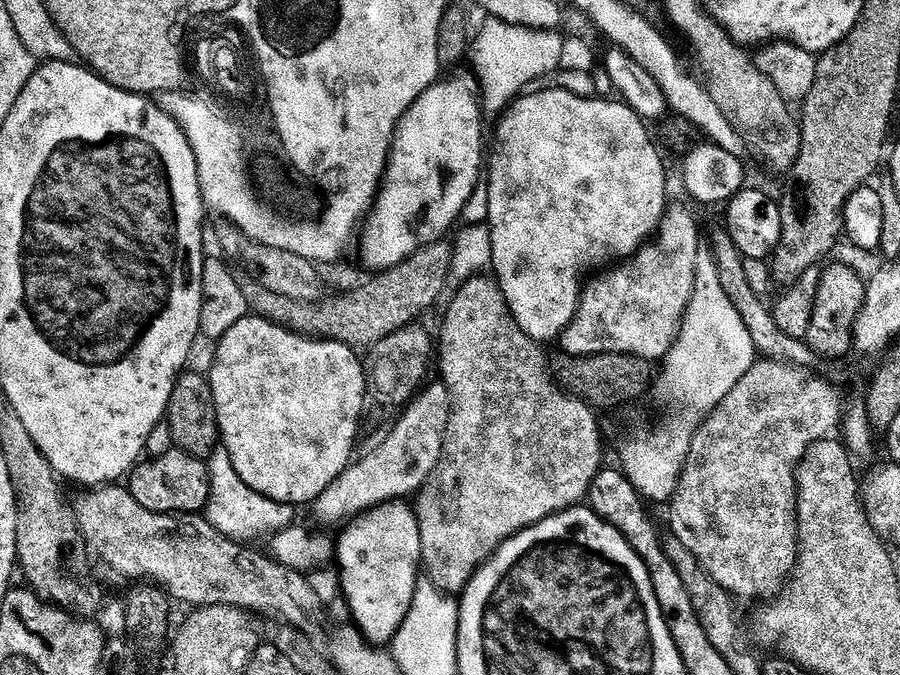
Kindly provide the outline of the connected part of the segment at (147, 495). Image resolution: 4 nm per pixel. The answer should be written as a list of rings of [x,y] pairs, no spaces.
[[[173,450],[163,452],[161,456],[153,456],[137,463],[126,480],[126,487],[132,497],[146,510],[151,512],[171,512],[173,514],[196,514],[205,507],[208,500],[210,485],[208,485],[208,468],[199,456],[192,456],[188,452]]]

